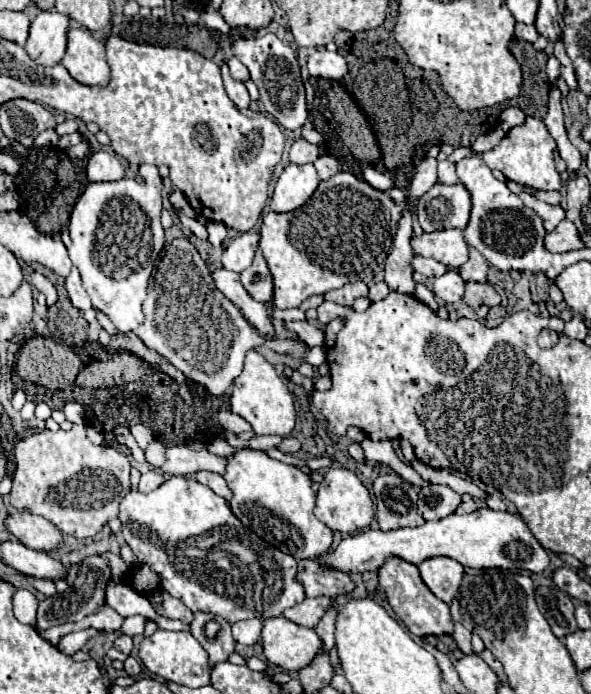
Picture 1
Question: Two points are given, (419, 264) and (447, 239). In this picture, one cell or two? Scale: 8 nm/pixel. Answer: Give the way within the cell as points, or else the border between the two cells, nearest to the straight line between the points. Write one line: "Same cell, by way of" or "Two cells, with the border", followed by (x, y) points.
Two cells, with the border (415, 255), (426, 258), (433, 258), (434, 260), (438, 260), (438, 262), (441, 262), (446, 266), (451, 266), (455, 269)

